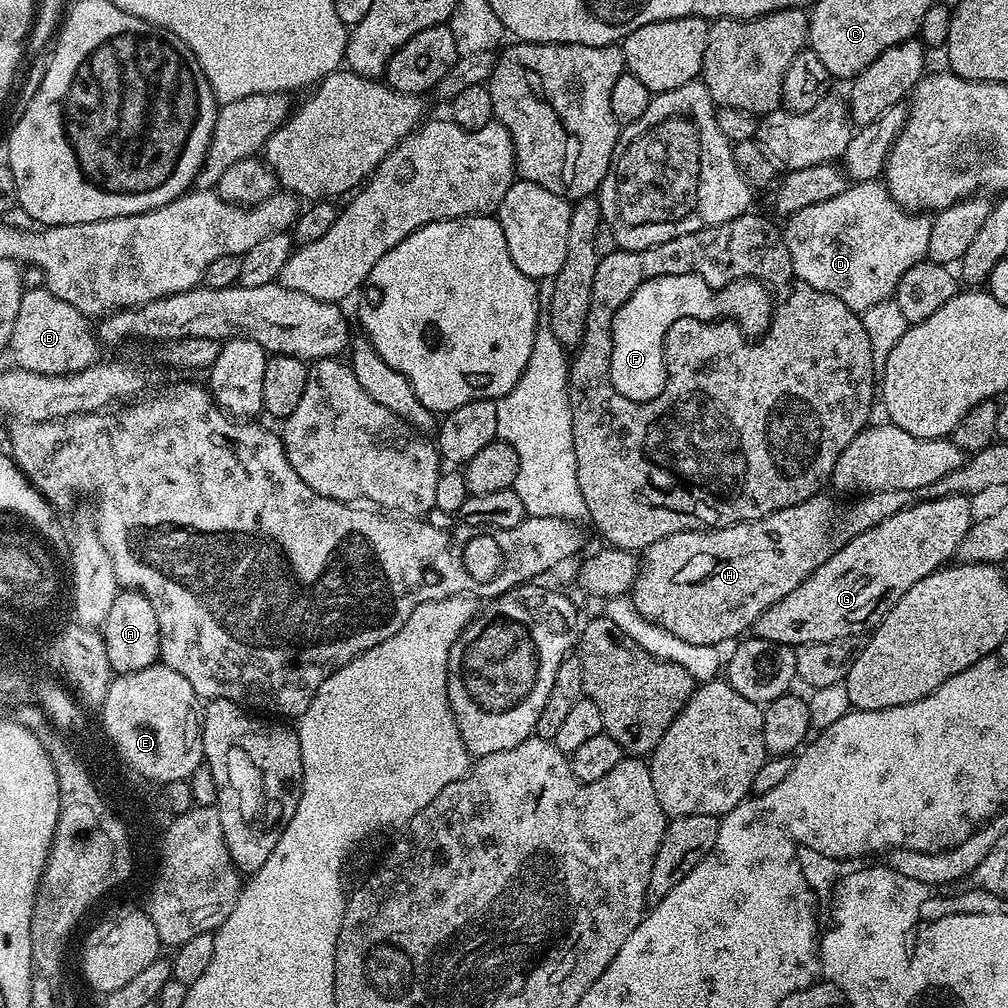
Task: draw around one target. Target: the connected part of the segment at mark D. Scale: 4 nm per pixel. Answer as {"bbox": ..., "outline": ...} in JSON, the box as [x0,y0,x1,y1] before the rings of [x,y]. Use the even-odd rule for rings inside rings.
{"bbox":[782,179,932,306],"outline":[[[875,179],[853,183],[837,197],[826,198],[826,202],[814,202],[814,206],[793,212],[785,224],[788,225],[783,225],[782,235],[793,262],[793,277],[826,294],[834,294],[834,298],[842,298],[842,302],[852,304],[855,301],[864,306],[893,299],[902,274],[927,257],[932,216],[903,208],[894,202],[888,187]]]}

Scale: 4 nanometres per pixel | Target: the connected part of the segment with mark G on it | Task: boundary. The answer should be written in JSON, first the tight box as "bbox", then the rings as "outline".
{"bbox":[755,496,973,646],"outline":[[[943,496],[937,500],[921,499],[919,502],[909,504],[908,507],[902,509],[898,514],[894,514],[894,518],[886,518],[886,522],[878,522],[878,526],[866,530],[866,534],[858,534],[853,540],[846,542],[846,546],[842,546],[842,550],[838,550],[829,560],[822,562],[822,566],[818,566],[818,570],[814,570],[814,574],[810,574],[797,588],[790,590],[790,594],[786,594],[786,598],[774,602],[768,607],[755,622],[755,635],[762,640],[799,646],[801,644],[809,644],[810,642],[841,640],[847,636],[863,637],[865,634],[871,633],[873,628],[877,628],[882,623],[884,615],[896,605],[898,598],[902,598],[902,594],[906,594],[906,590],[910,590],[910,586],[914,586],[914,582],[926,578],[931,572],[935,572],[937,568],[945,567],[953,559],[958,546],[962,542],[962,538],[966,538],[966,534],[973,526],[972,504],[973,501],[966,496]]]}

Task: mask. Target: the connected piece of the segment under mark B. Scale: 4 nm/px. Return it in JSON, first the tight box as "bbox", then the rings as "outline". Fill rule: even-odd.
{"bbox":[8,287,98,376],"outline":[[[27,287],[21,296],[8,345],[15,358],[15,365],[30,373],[47,376],[67,376],[81,372],[98,358],[98,340],[89,324],[91,323],[84,313],[58,298],[47,287]]]}

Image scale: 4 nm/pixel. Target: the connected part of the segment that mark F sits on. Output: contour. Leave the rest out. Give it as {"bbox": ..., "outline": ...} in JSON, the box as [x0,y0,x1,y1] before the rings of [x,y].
{"bbox":[608,274,773,401],"outline":[[[696,274],[652,277],[615,312],[610,337],[611,362],[608,376],[614,383],[614,388],[626,398],[650,401],[665,388],[668,379],[666,334],[671,333],[677,321],[694,319],[715,322],[729,319],[737,323],[745,335],[756,338],[767,331],[773,307],[769,289],[754,278],[734,280],[714,289]]]}

